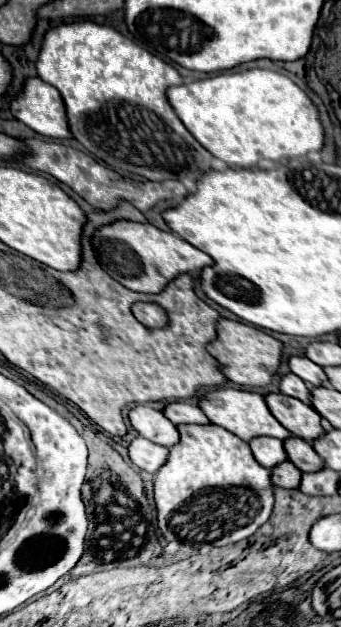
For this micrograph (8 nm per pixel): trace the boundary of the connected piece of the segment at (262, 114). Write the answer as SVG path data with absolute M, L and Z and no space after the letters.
M243 69L171 87L169 103L195 139L231 167L257 167L259 159L283 161L321 151L325 129L311 97L287 75Z

